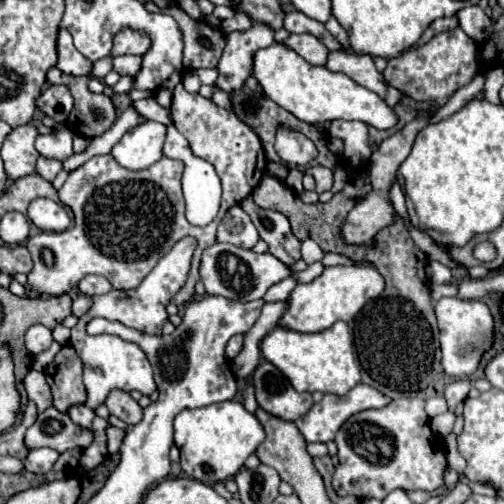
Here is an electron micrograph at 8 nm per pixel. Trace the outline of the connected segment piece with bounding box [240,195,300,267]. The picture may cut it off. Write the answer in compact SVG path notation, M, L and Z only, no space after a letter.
M248 195L240 207L250 215L252 223L256 225L260 237L268 243L274 257L278 257L288 267L300 259L300 241L294 237L290 223L282 213L258 207L252 195Z

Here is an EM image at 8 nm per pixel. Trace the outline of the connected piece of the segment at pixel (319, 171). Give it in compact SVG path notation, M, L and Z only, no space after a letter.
M312 167L312 169L308 169L308 173L316 179L316 193L328 191L332 187L332 183L334 183L334 175L326 167Z

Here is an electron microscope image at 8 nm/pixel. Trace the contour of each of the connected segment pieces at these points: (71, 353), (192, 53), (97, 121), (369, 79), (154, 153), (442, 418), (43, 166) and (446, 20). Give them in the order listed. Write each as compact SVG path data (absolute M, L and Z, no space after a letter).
M64 345L44 373L58 411L68 413L72 405L84 403L83 363L72 345Z
M152 1L146 3L146 9L152 13L168 13L176 19L184 33L184 57L182 65L186 69L200 69L200 67L216 67L220 61L220 55L226 45L226 37L222 29L216 29L208 25L202 19L190 19L178 5L170 5L166 9L160 9Z
M56 67L48 71L48 83L64 83L74 97L74 109L68 117L67 127L92 139L108 131L117 115L111 98L88 91L88 81L90 77L72 79L72 75L64 75L62 71L56 71Z
M328 51L328 61L324 67L334 73L346 73L358 85L378 93L390 107L394 107L402 99L400 91L388 85L382 73L376 71L374 61L368 55L356 55L352 51Z
M144 121L138 127L126 131L126 135L114 145L114 159L132 171L146 169L162 157L162 145L166 139L166 127L156 121Z
M446 411L446 413L438 415L438 417L434 417L434 419L430 421L430 427L432 427L432 431L434 431L436 435L446 437L446 435L452 431L454 421L456 421L456 415L450 413L450 411Z
M40 157L36 163L36 171L46 179L46 181L54 181L54 177L62 171L62 163L56 159L48 159L48 157Z
M452 15L452 17L442 17L442 19L436 19L432 29L434 33L442 33L442 31L448 31L448 29L454 29L458 25L458 17Z

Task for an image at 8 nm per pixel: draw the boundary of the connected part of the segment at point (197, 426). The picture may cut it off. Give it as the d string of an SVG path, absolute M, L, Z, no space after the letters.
M238 401L214 403L198 409L184 409L174 421L174 441L180 449L182 469L202 483L216 483L234 477L248 455L264 441L264 429L260 421L244 409Z

